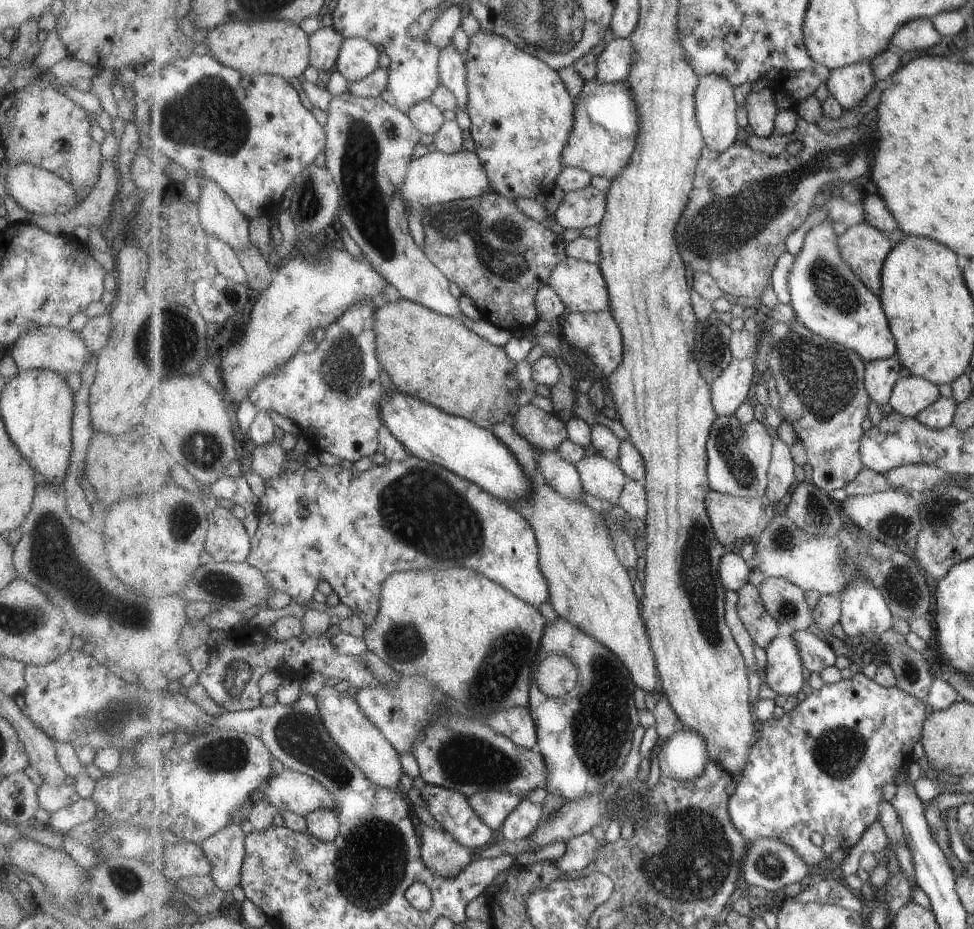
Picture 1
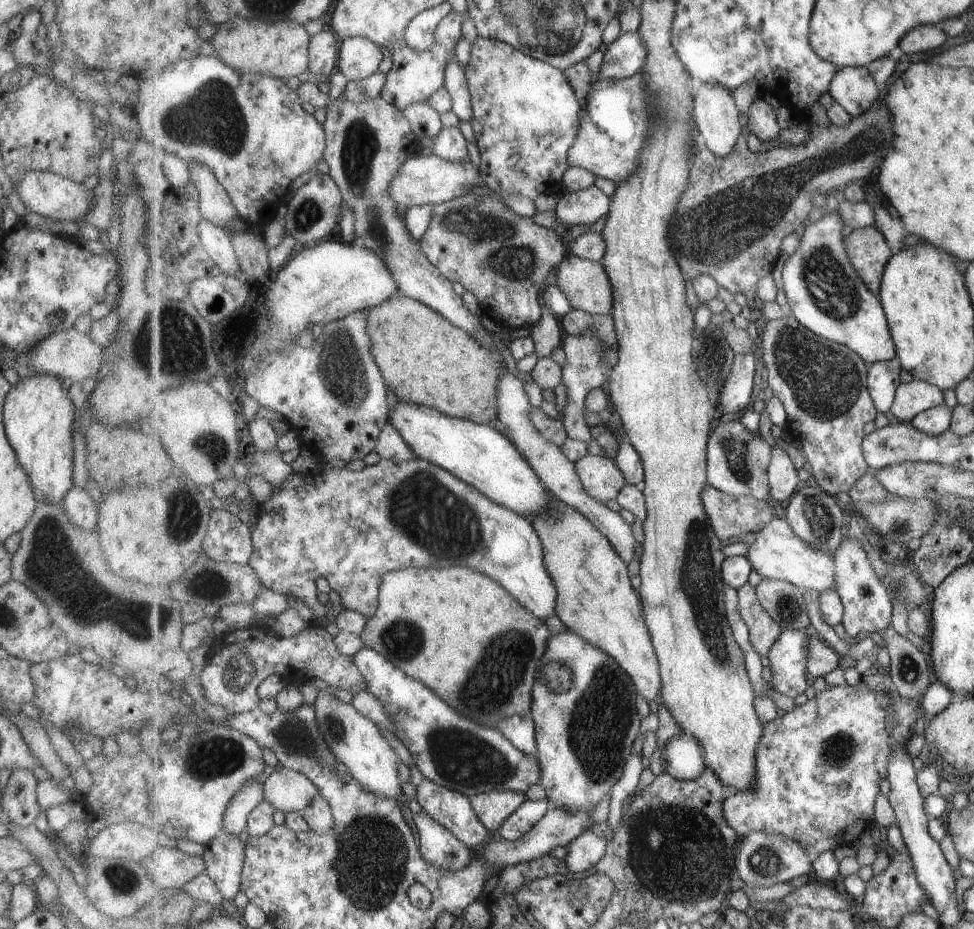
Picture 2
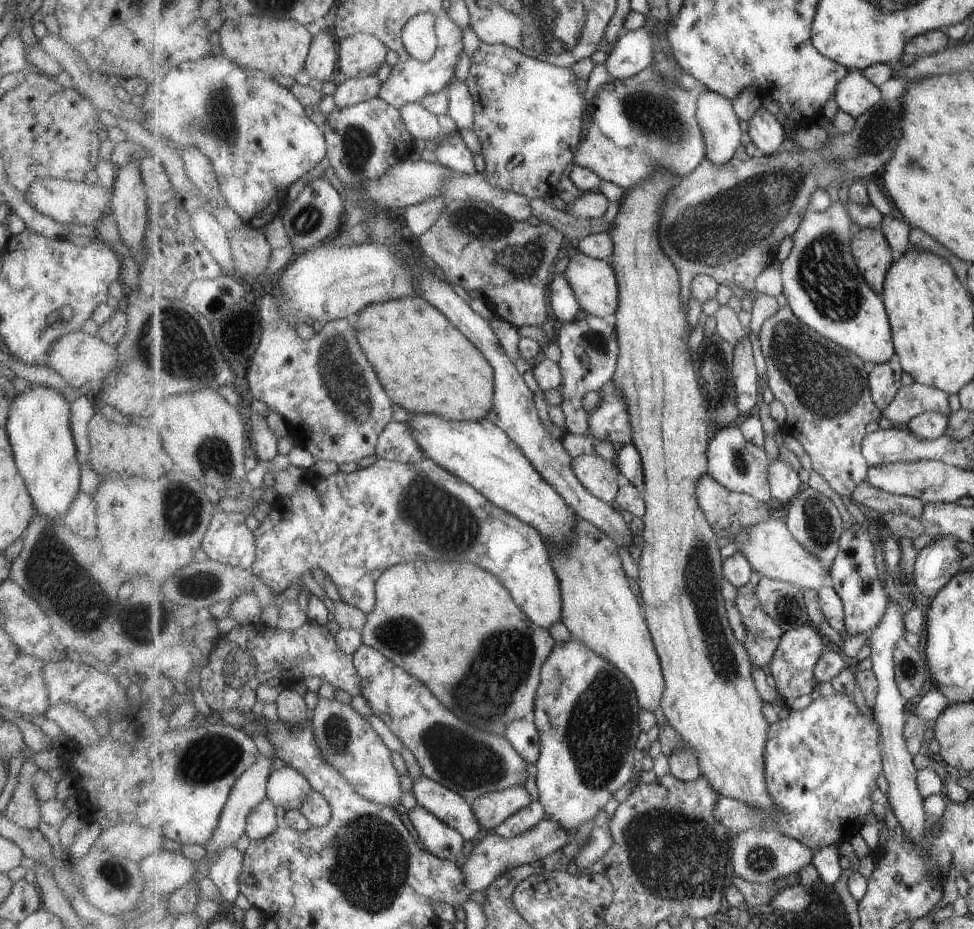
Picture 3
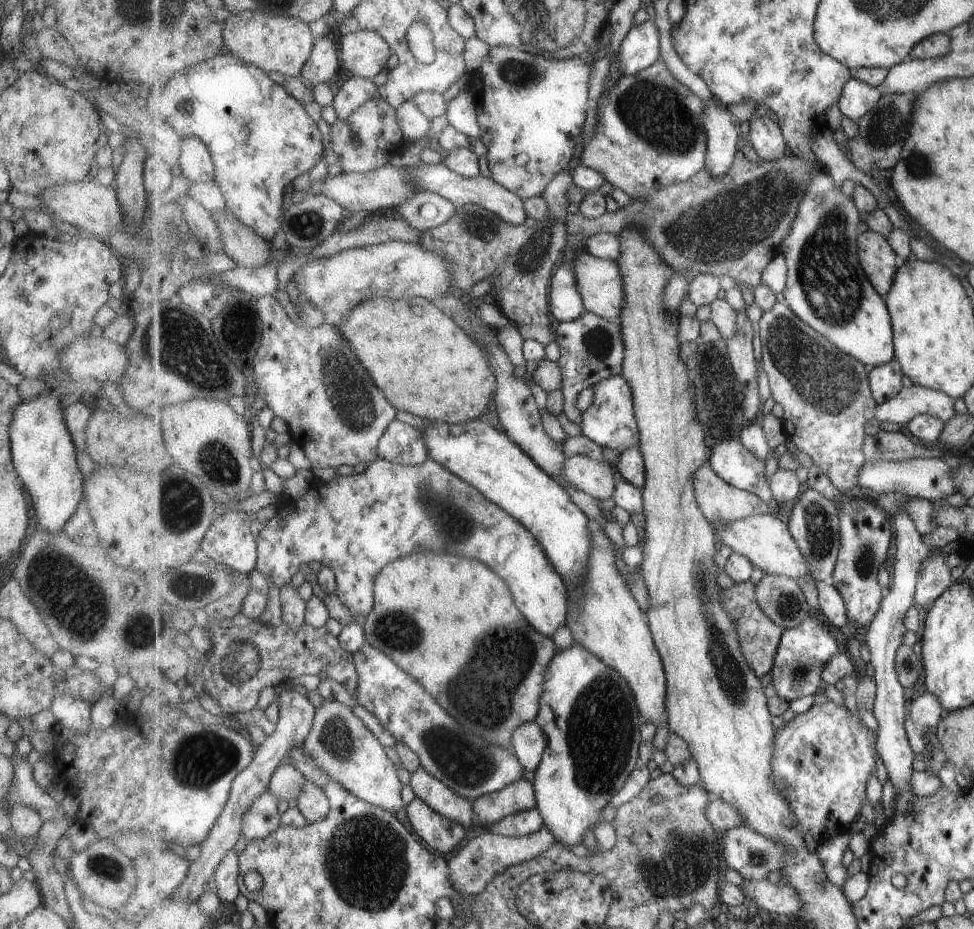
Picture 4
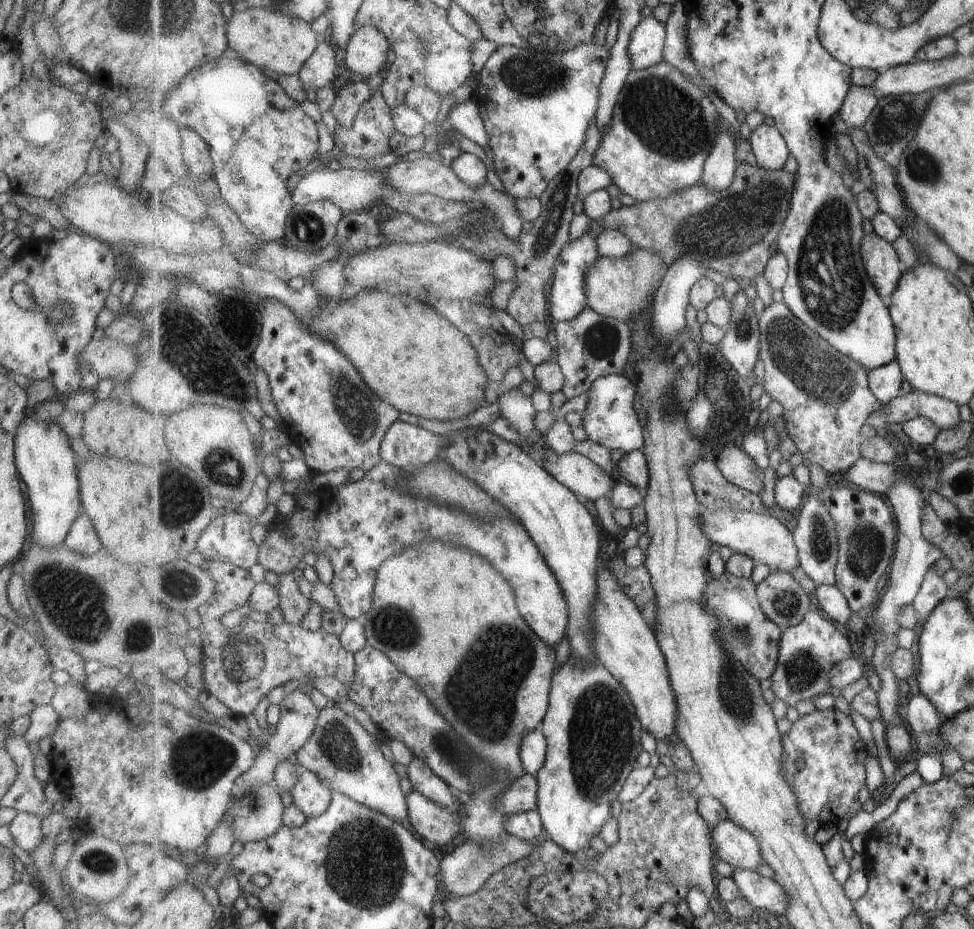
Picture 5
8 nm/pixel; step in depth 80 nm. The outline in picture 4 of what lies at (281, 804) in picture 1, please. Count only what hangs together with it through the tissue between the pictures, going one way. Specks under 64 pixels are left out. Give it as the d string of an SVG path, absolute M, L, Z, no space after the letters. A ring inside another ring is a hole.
M292 762L278 767L268 788L279 800L294 805L305 783L306 776Z

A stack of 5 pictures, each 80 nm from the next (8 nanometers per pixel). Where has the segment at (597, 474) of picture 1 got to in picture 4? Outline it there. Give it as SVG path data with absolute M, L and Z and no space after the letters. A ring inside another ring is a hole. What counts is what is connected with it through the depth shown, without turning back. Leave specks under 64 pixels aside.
M587 455L567 457L563 476L570 485L584 490L600 501L613 498L618 486L609 463Z

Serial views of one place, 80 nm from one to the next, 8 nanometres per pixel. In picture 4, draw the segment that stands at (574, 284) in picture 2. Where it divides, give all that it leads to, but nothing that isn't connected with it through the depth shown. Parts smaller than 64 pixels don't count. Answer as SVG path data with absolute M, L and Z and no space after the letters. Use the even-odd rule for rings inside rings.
M584 249L573 262L586 310L606 319L619 320L626 294L618 263L596 257Z

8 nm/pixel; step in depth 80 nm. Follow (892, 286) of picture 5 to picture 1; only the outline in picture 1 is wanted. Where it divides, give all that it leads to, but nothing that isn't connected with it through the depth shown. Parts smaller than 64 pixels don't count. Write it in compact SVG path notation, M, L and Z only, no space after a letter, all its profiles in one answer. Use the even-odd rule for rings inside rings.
M867 222L851 225L837 238L847 264L876 295L882 293L882 272L894 248L887 234Z

